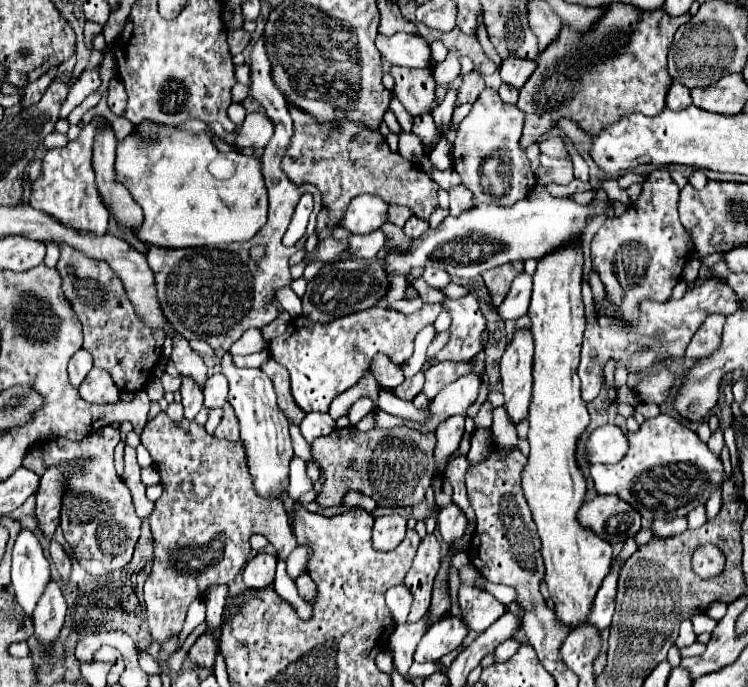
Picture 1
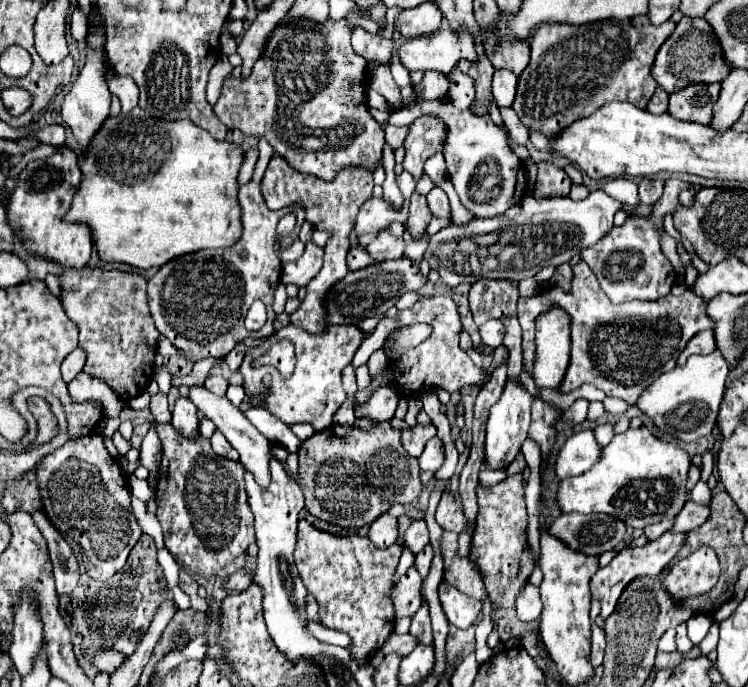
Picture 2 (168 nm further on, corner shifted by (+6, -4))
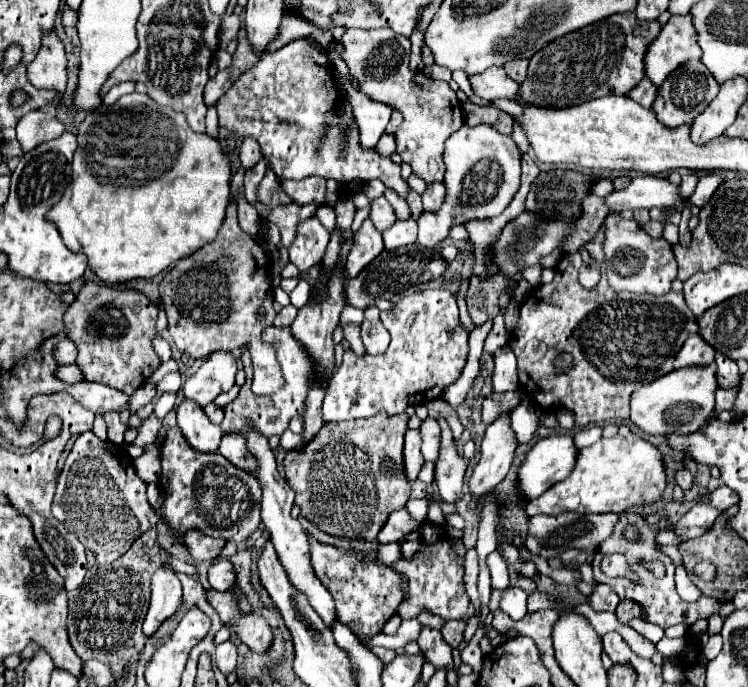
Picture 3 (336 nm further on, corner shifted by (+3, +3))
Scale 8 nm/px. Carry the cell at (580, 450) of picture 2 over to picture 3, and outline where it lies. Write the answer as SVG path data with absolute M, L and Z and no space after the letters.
M550 435L540 439L530 449L518 471L522 495L528 501L536 499L554 483L568 477L576 465L576 459L578 447L574 445L572 435Z

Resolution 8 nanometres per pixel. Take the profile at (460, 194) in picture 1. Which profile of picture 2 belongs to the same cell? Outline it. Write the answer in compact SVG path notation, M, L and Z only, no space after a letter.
M433 188L427 194L427 204L433 216L437 218L449 218L449 200L441 188Z

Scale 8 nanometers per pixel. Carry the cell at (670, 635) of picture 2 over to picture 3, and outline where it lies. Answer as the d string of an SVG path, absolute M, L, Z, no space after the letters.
M636 619L634 623L630 623L630 627L636 629L640 635L644 635L646 639L650 639L652 643L658 643L664 637L664 629L660 629L658 625L652 625L652 623L644 623L640 619Z

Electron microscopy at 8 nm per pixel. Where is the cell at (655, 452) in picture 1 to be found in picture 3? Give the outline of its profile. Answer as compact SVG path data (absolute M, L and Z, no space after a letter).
M634 431L628 437L612 437L612 439L600 439L594 445L580 449L580 459L576 461L576 467L572 473L564 479L558 481L552 489L548 489L544 495L528 503L526 513L528 517L536 513L544 515L560 515L564 511L582 511L582 513L626 513L628 509L636 507L650 507L652 503L660 501L666 489L666 467L664 467L664 457L660 455L660 449L642 437L638 437Z

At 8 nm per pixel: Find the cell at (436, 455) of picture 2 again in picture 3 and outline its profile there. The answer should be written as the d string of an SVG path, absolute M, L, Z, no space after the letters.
M428 417L422 425L422 455L426 461L436 461L440 455L440 427L436 419Z

